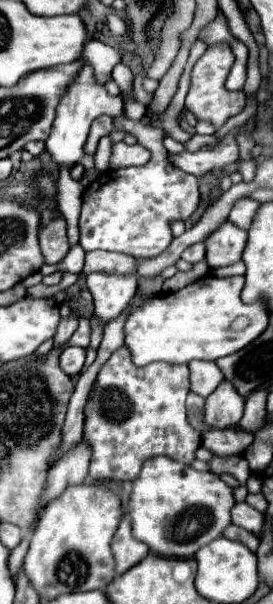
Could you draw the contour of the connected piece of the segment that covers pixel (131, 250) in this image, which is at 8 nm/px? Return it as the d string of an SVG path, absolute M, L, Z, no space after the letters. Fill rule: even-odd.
M130 119L122 121L122 127L132 133L138 143L146 143L146 149L150 149L152 157L142 167L110 169L84 189L80 215L80 245L84 247L84 251L118 251L136 259L156 257L174 239L168 221L186 221L196 211L200 201L198 179L168 163L166 149L162 145L162 129L144 127L138 121Z

